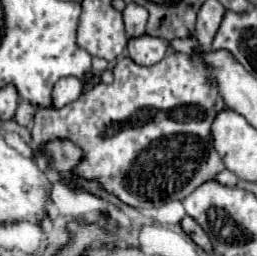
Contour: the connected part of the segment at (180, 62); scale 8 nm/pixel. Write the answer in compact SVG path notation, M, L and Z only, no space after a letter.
M169 52L153 66L139 66L129 56L121 58L115 64L113 74L113 84L89 86L89 90L61 110L39 108L31 130L37 148L45 146L49 138L69 138L71 142L77 142L77 146L85 150L85 162L77 166L77 176L83 180L97 180L105 192L141 210L163 206L169 200L183 200L199 184L213 180L225 170L211 140L211 122L215 114L223 110L225 102L221 102L217 86L209 80L205 66L193 62L187 54Z

